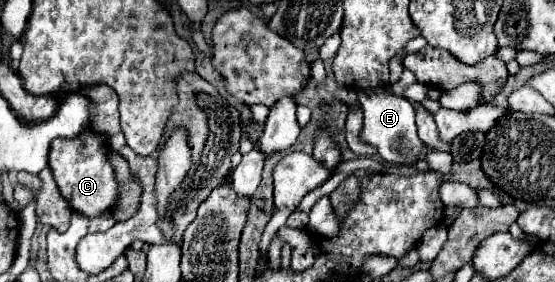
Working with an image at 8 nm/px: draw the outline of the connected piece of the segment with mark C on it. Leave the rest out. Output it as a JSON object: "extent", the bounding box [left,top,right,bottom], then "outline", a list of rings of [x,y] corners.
{"extent":[48,131,118,217],"outline":[[[86,131],[74,141],[52,141],[48,165],[52,169],[60,193],[74,211],[84,213],[88,217],[96,217],[98,213],[104,213],[114,207],[118,195],[114,171],[106,159],[106,143],[94,131]]]}

